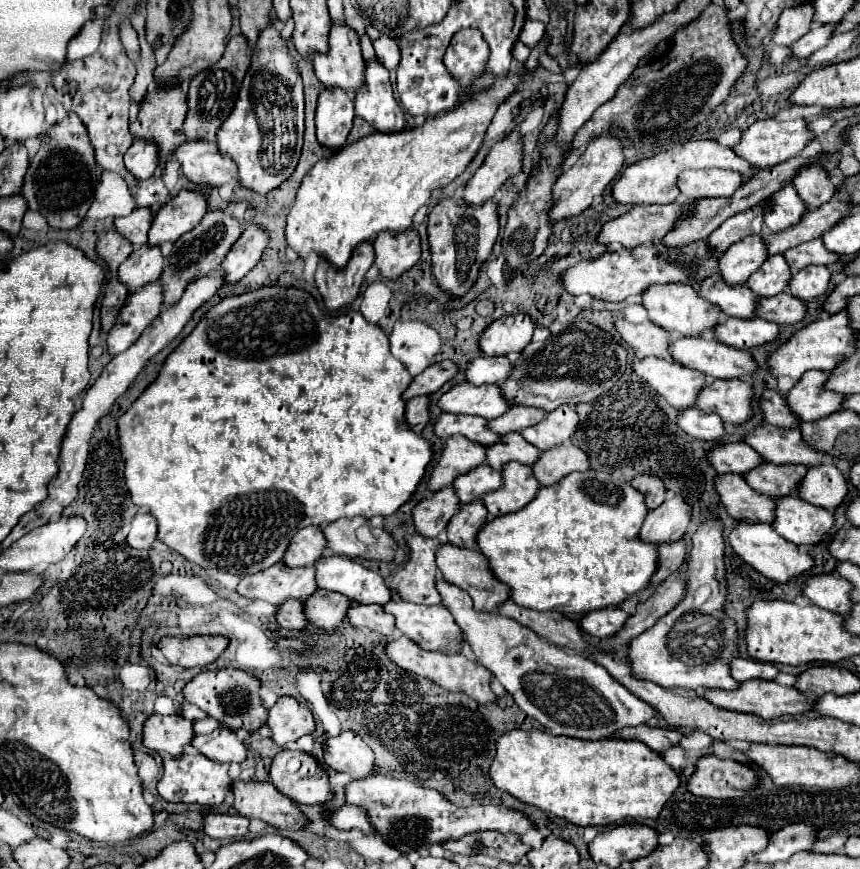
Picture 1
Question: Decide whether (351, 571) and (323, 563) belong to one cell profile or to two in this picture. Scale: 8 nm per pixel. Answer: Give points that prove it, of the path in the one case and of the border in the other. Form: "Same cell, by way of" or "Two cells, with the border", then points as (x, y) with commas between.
Same cell, by way of (337, 566)

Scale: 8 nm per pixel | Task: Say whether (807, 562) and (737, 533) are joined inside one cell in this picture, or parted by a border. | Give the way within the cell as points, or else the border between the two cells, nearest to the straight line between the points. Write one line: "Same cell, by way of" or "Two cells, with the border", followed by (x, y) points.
Same cell, by way of (772, 539)

